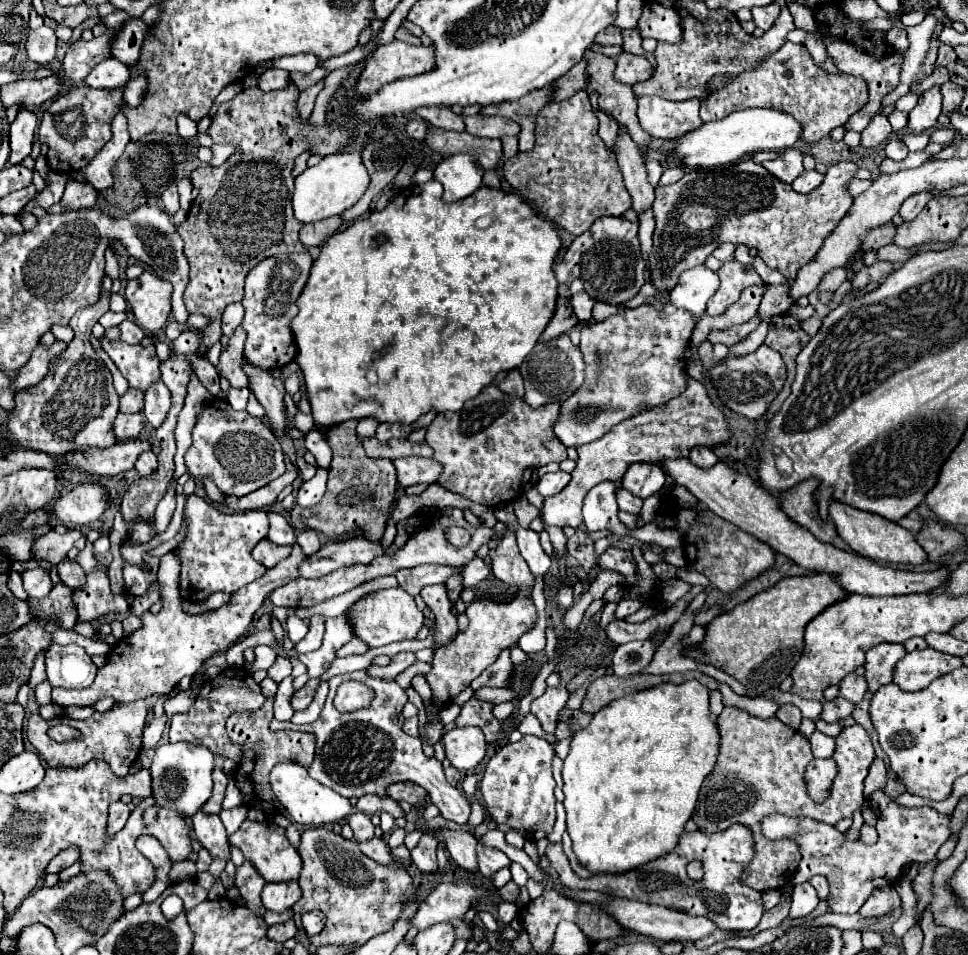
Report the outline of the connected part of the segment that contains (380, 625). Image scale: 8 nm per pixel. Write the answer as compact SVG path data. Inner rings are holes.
M400 586L380 590L376 594L368 594L360 598L356 604L350 606L350 612L352 612L352 622L354 622L354 634L360 640L364 640L370 648L386 646L398 640L414 640L424 624L422 610L416 606L414 598L408 592L400 590Z

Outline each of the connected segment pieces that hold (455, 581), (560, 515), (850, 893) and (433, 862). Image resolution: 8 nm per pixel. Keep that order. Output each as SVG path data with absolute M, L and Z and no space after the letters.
M454 574L454 576L450 576L448 578L448 582L446 582L446 588L448 588L448 598L452 600L452 602L456 602L458 600L458 596L460 596L460 592L462 592L462 580L460 580L460 576L458 574Z
M686 374L686 380L688 380L688 388L680 396L672 398L668 404L658 406L656 410L652 408L652 410L640 412L640 414L616 424L614 430L610 430L596 442L576 448L578 460L576 460L576 468L572 472L572 480L560 494L546 498L544 506L540 510L542 520L548 526L578 528L582 524L582 518L580 518L582 500L588 494L588 490L592 490L596 484L600 484L604 480L620 480L622 474L626 472L626 468L634 462L658 464L666 458L686 458L692 446L710 446L712 448L714 444L728 440L728 426L726 426L724 414L710 402L704 386L698 380L694 380L688 374Z
M890 802L888 808L882 812L882 818L878 818L878 824L876 824L876 830L878 830L878 842L874 846L866 846L862 844L860 840L858 842L846 842L844 840L844 834L838 832L834 826L826 826L822 822L814 822L810 818L802 818L800 822L796 818L786 818L786 816L780 816L780 814L770 814L762 820L762 832L766 838L794 838L800 846L800 852L802 852L802 860L800 860L800 866L796 870L796 874L792 876L792 884L798 884L798 882L806 882L810 880L812 876L816 874L822 874L828 878L830 882L830 896L828 896L828 902L830 902L830 908L832 912L840 912L840 914L854 914L862 908L862 904L866 902L866 898L870 896L870 892L874 888L882 888L882 886L888 886L888 884L894 884L900 874L902 874L902 868L910 862L930 862L936 858L938 854L938 848L950 838L952 830L950 830L950 820L952 816L948 814L942 814L938 810L934 810L932 806L922 806L922 808L902 808L898 806L896 802Z
M424 834L418 842L418 846L412 850L412 860L414 864L424 872L424 874L436 874L438 872L438 858L436 858L436 836L434 834Z

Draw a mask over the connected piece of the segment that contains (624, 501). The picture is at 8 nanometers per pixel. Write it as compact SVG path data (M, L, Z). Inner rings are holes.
M624 488L618 490L618 506L620 506L620 510L626 510L626 512L632 512L632 514L638 516L638 512L642 510L642 502L644 500L636 498L632 492L628 492Z

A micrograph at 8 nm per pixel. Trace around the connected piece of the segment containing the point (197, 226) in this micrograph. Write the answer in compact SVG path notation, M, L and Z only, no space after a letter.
M296 84L274 92L246 88L218 108L208 128L208 134L214 142L232 142L242 148L238 154L232 154L222 166L200 166L190 174L198 196L192 200L188 220L176 226L180 238L184 240L184 254L190 262L190 282L184 292L184 304L190 314L202 314L210 318L210 324L202 330L184 330L172 342L170 358L160 364L162 382L172 392L172 408L164 424L156 430L156 438L160 442L156 472L132 482L122 496L120 510L126 524L136 516L148 520L174 476L174 430L178 424L178 414L184 408L190 378L194 376L194 366L188 356L198 356L200 346L210 348L220 340L220 316L230 302L242 300L244 278L258 262L274 254L292 254L306 250L298 240L302 222L294 218L290 202L294 192L292 168L296 156L310 150L308 138L328 138L328 154L336 154L342 146L350 144L350 132L346 128L340 128L336 124L324 128L302 124L296 112L296 98Z

